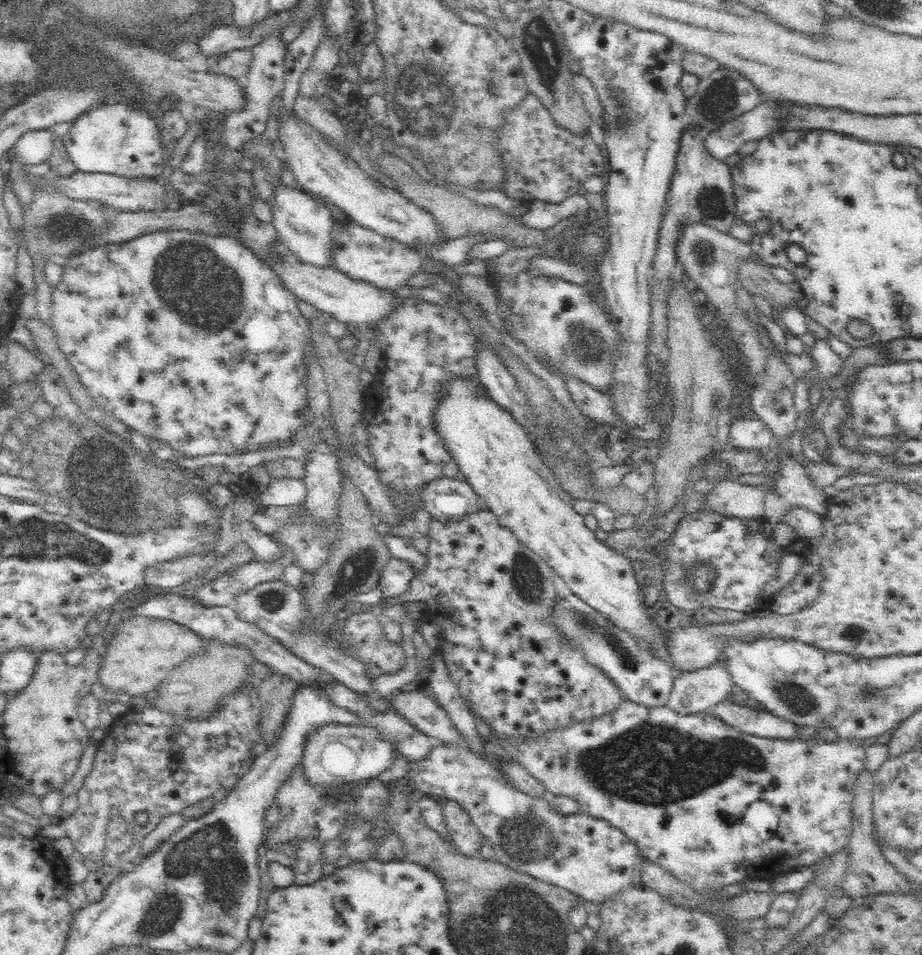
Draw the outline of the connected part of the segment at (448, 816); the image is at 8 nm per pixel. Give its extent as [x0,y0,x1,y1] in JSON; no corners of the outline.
[443,800,483,856]

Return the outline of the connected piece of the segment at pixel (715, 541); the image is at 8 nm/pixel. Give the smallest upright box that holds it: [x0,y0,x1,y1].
[665,510,811,615]

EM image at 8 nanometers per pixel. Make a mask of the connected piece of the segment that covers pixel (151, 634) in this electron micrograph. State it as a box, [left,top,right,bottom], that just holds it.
[99,616,210,698]

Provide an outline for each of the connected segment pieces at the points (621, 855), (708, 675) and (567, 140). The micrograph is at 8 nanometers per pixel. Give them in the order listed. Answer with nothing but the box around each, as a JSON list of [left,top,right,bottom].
[[500,794,646,909],[667,658,738,714],[501,93,605,210]]

